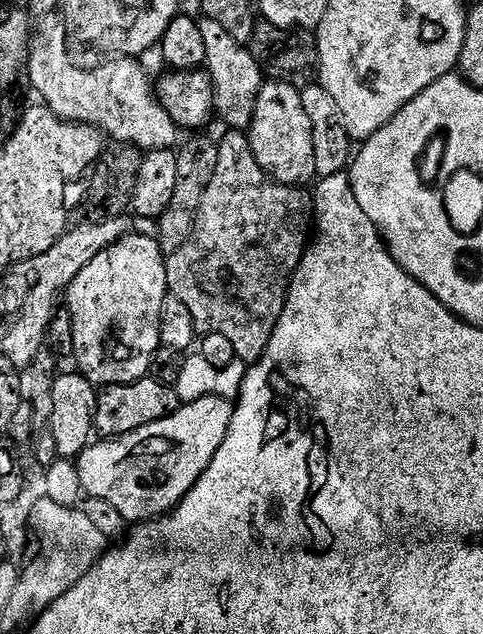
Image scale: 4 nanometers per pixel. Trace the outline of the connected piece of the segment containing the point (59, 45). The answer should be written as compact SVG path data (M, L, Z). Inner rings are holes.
M44 20L40 29L38 26L37 40L27 61L29 85L43 96L40 97L42 104L63 121L92 125L120 145L132 145L134 149L147 153L175 149L181 141L181 130L173 123L169 111L165 111L153 88L153 81L147 78L140 62L123 55L115 59L119 61L111 61L100 69L78 69L67 50L69 34L66 28L58 20L51 20Z

